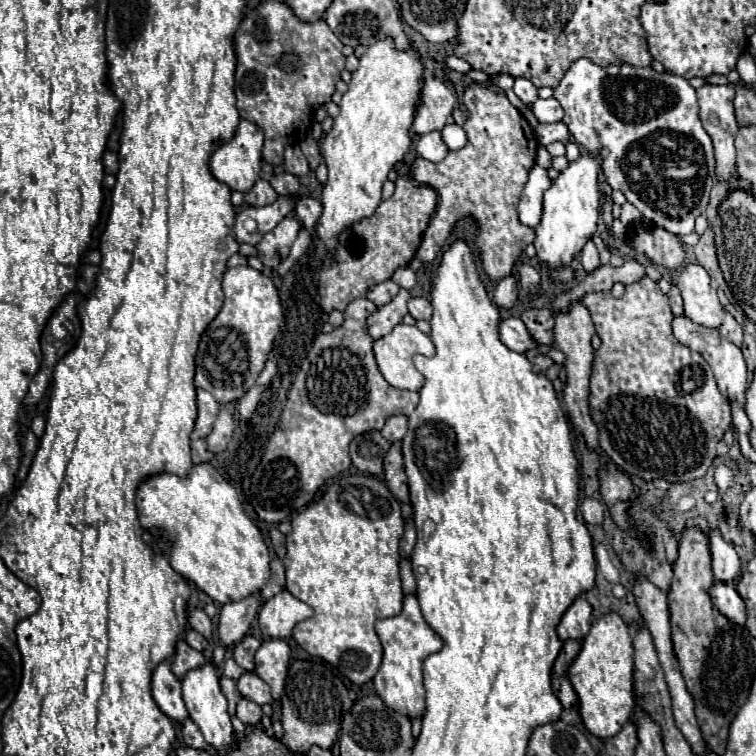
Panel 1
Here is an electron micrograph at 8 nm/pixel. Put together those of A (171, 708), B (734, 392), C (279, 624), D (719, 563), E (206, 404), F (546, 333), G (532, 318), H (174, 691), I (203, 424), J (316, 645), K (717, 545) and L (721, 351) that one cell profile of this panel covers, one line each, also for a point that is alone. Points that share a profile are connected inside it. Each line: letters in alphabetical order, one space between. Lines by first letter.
A H
B L
C
D K
E I
F G
J

